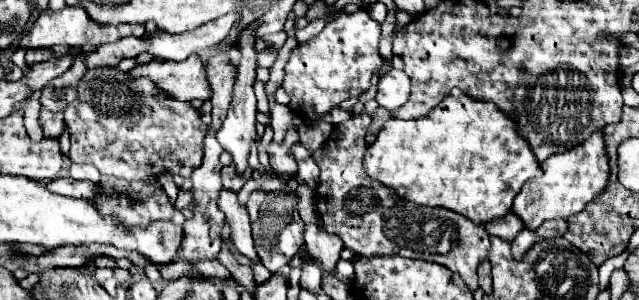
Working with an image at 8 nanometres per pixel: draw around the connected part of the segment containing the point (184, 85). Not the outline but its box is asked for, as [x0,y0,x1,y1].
[130,55,210,101]

